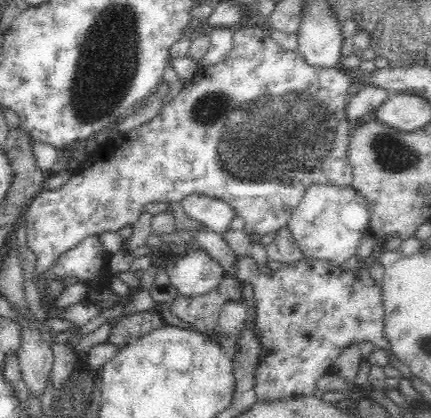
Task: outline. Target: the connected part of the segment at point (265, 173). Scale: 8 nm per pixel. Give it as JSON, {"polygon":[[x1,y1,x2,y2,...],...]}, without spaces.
{"polygon":[[263,23,243,26,239,30,234,31,234,48,232,52,218,64,204,65,200,67,197,74,186,84,184,88,174,96,170,102,167,102,161,112,145,125,133,128,124,133,111,133,112,142,110,146,114,146,114,152,108,154,108,146,106,142,99,144,94,152,89,152,84,162,78,164,78,167,72,172,71,178,59,189,48,189,47,187,36,192,32,198,24,218,27,221,27,246,36,256,35,268,32,274,32,280,39,293,43,294,47,274,50,272,52,265,67,250,74,248,82,240,91,236,100,236,102,233,118,232,126,226,131,227,138,217,143,213,144,206,150,202,178,202,180,203,184,197,191,194,199,194,209,197,217,197,227,202,229,206,237,212,240,218,245,220,245,232,248,235,268,234,278,231,282,227,286,227,295,208,304,198,305,192,312,185,336,185,336,187,344,188,353,181,353,166,348,159,348,148,350,148,350,138,352,127,351,121,347,117,346,107,350,98,348,88,352,83,352,74,346,70,338,70,338,68,313,68,304,61,303,56,297,51,288,52,282,50,279,44,272,38,268,26]]}

